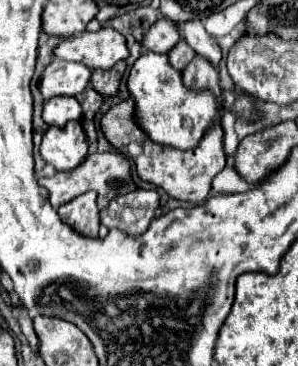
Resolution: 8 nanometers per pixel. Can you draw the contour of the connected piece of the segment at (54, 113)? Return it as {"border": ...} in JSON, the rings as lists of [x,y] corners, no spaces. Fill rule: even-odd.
{"border":[[[52,97],[48,101],[44,101],[44,111],[42,111],[42,119],[48,125],[56,125],[62,127],[72,119],[80,119],[82,115],[82,107],[76,99],[70,97]]]}

